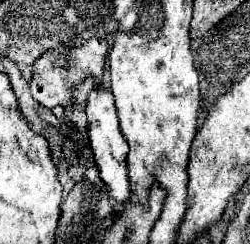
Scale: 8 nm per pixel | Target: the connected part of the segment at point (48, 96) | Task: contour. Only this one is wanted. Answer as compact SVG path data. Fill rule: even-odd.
M90 39L86 41L82 47L78 49L68 49L68 47L60 47L60 49L52 49L48 53L44 53L36 63L34 63L34 75L32 75L32 97L48 107L54 109L56 105L60 107L68 107L72 105L72 91L86 81L88 77L94 77L94 89L98 89L98 85L102 83L102 73L104 73L104 61L106 61L106 53L108 53L108 43L106 39Z

